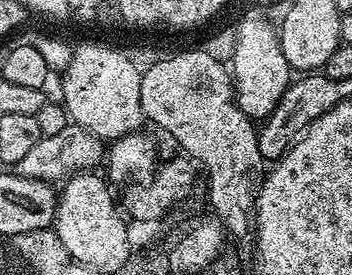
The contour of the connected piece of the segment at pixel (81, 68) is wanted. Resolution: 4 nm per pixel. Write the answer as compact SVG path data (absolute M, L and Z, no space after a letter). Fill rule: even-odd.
M100 44L76 46L61 79L63 108L67 117L83 131L113 142L143 127L146 119L140 106L142 72L122 51Z

